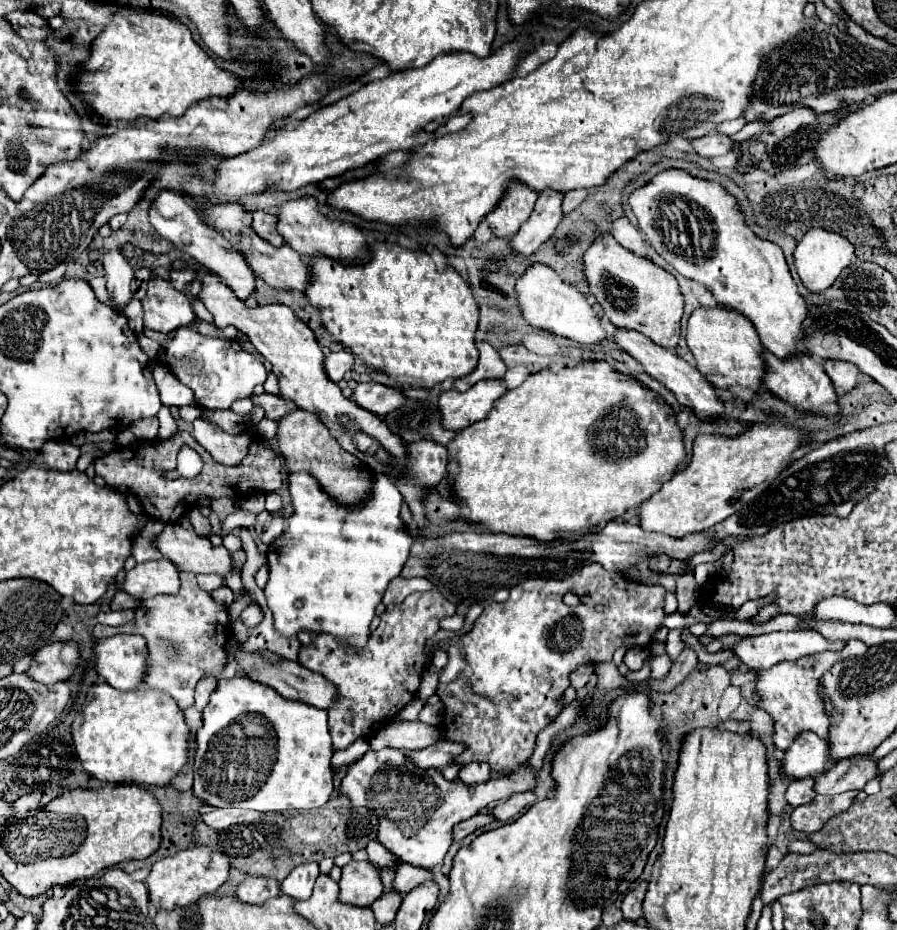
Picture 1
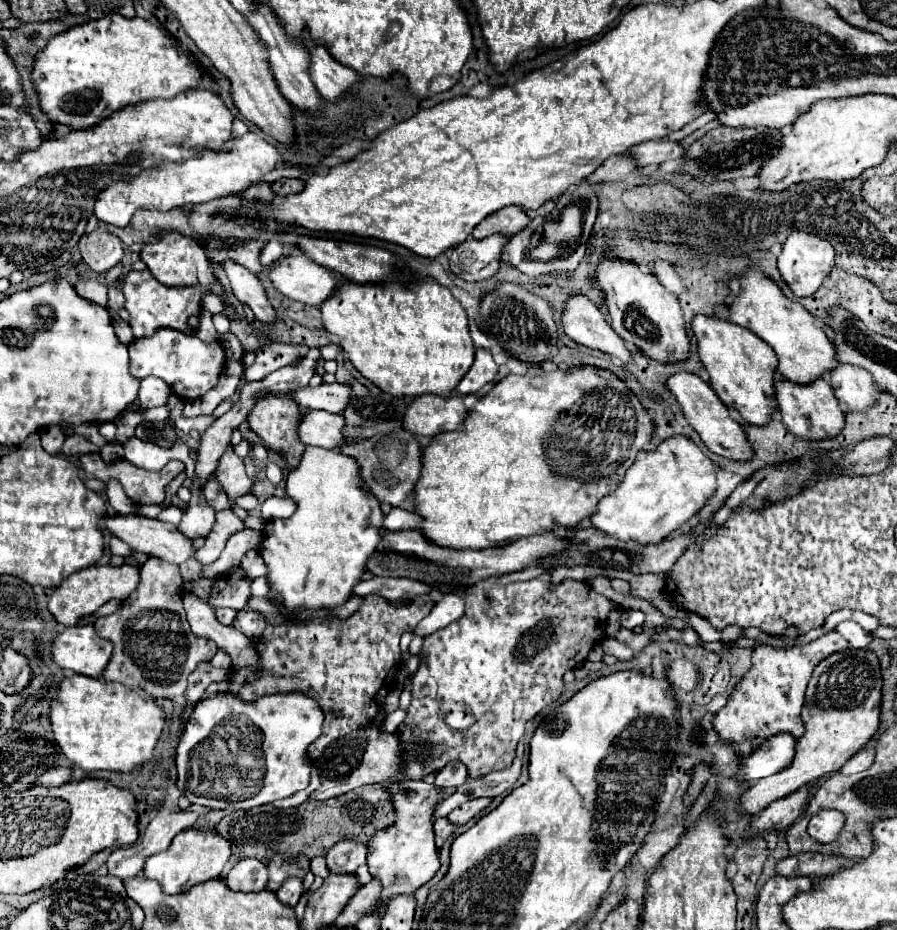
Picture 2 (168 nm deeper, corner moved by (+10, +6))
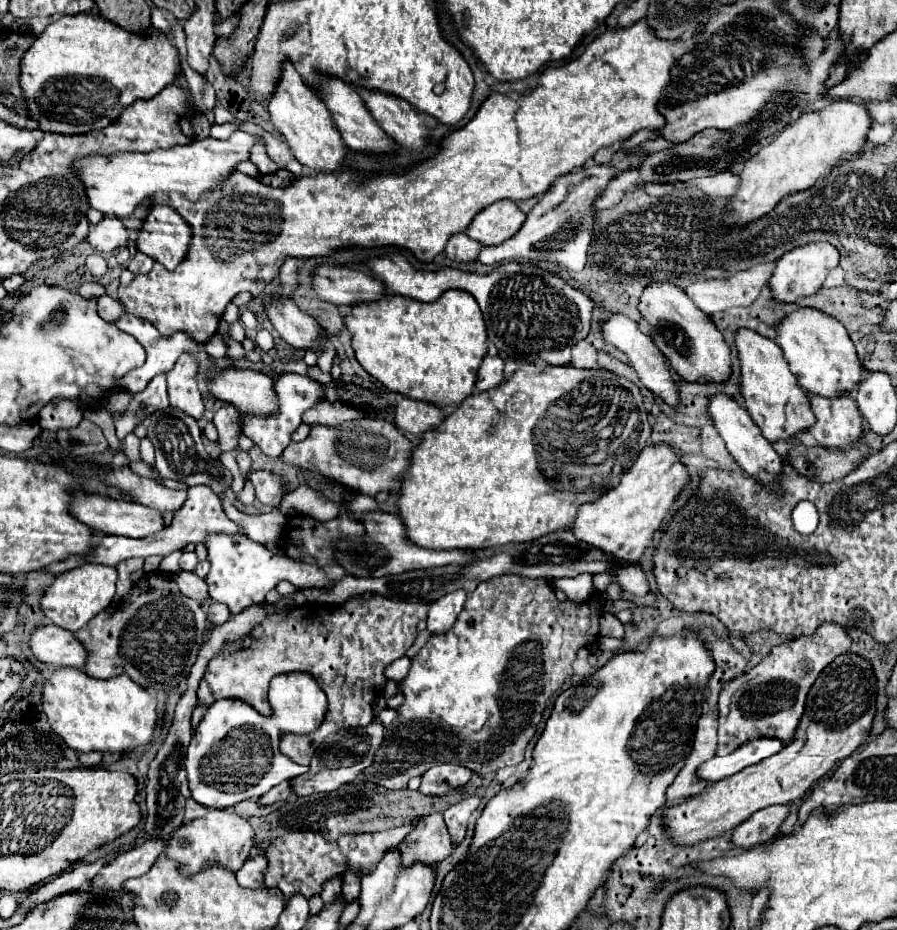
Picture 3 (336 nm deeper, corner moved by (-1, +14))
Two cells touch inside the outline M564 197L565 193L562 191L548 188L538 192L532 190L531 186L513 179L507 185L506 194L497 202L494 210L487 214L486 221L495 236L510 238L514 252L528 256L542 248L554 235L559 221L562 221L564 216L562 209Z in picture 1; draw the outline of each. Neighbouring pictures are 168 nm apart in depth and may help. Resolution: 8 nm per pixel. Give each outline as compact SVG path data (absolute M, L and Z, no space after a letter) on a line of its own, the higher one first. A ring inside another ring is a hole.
M517 179L510 180L506 194L486 216L492 233L499 238L512 238L516 235L521 225L531 216L537 198L538 191L532 190L531 186Z
M548 188L538 192L539 198L529 219L521 225L519 232L510 238L514 252L524 256L538 251L554 235L559 221L562 221L562 209L565 193Z

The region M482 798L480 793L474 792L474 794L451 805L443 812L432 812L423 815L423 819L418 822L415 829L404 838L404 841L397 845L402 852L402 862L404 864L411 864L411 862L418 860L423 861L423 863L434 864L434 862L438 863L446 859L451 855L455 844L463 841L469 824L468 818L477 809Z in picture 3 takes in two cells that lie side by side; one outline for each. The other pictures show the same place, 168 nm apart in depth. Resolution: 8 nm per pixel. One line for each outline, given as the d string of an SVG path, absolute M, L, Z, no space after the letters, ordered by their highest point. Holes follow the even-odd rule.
M474 792L474 794L458 801L443 811L444 821L448 826L453 844L459 844L463 841L469 824L468 818L477 809L482 798L480 793Z
M443 812L423 815L415 829L397 845L404 864L417 860L429 864L442 862L451 855L454 846Z

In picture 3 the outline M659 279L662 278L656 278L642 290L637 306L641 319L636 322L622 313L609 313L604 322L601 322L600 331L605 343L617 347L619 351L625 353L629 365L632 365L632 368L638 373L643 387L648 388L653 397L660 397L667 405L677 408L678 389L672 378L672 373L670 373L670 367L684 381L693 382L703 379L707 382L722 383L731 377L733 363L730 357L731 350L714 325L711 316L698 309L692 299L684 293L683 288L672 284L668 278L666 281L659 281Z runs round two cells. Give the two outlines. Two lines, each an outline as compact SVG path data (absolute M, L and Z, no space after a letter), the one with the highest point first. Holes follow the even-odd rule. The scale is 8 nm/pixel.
M656 278L646 285L646 288L642 290L641 297L639 297L637 308L641 319L637 321L637 325L640 331L651 337L654 345L664 355L668 365L684 381L693 382L703 379L707 382L722 383L729 379L733 364L730 357L731 350L716 325L714 325L711 316L698 309L692 299L684 293L683 288L672 284L668 278L666 281L659 281L659 279L662 278Z
M609 313L604 322L601 322L600 331L605 343L617 347L619 351L625 353L629 365L632 365L632 368L638 373L643 387L648 388L653 397L660 397L667 405L677 408L679 403L678 389L672 378L672 373L670 373L670 366L664 355L654 345L651 337L640 331L637 322L622 313Z

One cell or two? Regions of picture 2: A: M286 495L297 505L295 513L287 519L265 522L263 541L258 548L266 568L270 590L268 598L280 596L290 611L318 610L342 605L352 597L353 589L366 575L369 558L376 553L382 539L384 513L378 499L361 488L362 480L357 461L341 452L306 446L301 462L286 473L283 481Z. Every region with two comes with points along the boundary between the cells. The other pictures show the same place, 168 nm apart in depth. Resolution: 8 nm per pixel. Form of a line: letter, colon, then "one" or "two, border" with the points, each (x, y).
A: one

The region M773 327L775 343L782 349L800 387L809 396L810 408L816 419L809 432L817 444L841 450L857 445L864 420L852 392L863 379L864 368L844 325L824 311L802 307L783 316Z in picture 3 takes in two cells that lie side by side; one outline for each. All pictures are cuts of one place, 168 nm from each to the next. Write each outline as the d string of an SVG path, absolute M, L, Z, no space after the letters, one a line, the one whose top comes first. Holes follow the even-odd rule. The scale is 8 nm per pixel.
M802 307L775 322L776 344L780 346L796 380L808 395L832 397L855 390L864 368L844 325L835 317L812 307Z
M843 392L832 397L808 396L816 419L809 432L818 445L844 450L858 444L864 420L852 393Z

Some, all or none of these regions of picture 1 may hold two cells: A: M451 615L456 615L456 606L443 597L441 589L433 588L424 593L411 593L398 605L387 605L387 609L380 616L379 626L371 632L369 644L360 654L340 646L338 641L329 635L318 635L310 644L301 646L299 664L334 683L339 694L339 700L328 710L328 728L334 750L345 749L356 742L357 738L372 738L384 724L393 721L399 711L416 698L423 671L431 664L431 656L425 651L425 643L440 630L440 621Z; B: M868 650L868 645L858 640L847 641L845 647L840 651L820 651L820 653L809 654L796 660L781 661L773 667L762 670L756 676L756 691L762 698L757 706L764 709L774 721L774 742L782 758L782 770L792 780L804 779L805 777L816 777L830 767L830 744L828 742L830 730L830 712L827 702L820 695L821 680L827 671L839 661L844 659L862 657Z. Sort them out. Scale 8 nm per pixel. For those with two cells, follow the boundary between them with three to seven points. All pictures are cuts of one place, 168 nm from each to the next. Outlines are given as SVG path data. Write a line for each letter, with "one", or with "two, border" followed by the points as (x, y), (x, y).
A: one
B: two, border (827, 740), (812, 731), (804, 731), (782, 754)

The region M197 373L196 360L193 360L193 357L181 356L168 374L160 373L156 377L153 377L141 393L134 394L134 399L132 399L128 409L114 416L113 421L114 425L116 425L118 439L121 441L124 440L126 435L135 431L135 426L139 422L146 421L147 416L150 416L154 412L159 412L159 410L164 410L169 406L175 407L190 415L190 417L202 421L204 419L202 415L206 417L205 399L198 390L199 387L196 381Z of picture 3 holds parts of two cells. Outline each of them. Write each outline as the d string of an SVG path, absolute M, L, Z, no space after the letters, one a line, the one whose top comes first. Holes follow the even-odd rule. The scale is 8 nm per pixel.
M181 356L174 368L167 374L167 393L169 406L202 421L206 417L205 399L198 390L196 360L193 357Z
M160 373L148 382L147 387L141 393L134 394L134 399L125 412L114 416L116 435L119 440L135 431L135 426L146 421L147 416L154 412L169 407L169 395L167 393L167 374Z

